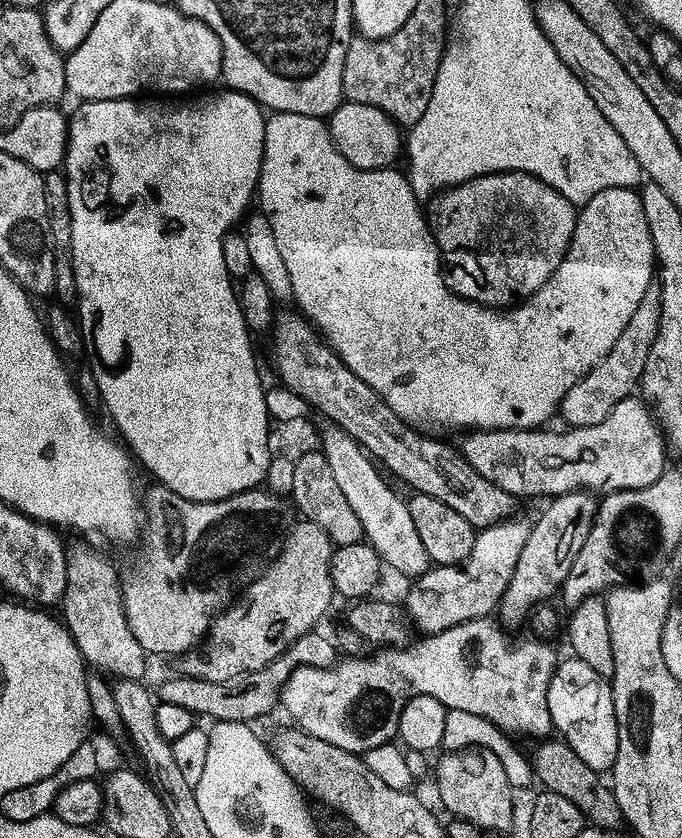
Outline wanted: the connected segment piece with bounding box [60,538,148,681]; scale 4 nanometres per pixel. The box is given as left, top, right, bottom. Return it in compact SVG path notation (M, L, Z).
M78 538L78 541L65 547L66 552L66 590L60 603L62 620L68 632L75 639L75 644L82 653L85 663L96 670L101 670L109 677L121 680L139 680L146 672L148 653L135 638L126 620L123 591L119 571L116 572L111 562L89 541Z

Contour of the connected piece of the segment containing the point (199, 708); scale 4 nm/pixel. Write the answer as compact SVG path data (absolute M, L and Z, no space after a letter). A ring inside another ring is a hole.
M253 674L247 679L227 680L226 682L206 682L192 676L181 675L180 680L168 680L160 688L159 699L174 706L182 706L197 717L209 716L209 721L242 720L256 722L272 707L278 704L277 685L263 684L259 675Z

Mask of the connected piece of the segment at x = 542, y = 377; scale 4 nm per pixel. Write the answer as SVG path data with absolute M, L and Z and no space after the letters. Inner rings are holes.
M278 112L267 117L264 126L264 157L260 167L260 182L258 185L258 204L270 226L274 226L274 238L278 242L278 250L282 254L282 262L286 262L286 270L290 270L290 282L295 303L300 303L299 311L323 335L327 343L340 344L344 352L360 352L364 360L380 360L376 368L372 368L372 384L376 384L374 391L384 399L398 414L398 418L407 421L411 426L421 429L432 428L464 428L463 430L491 430L493 428L530 428L539 429L551 416L557 415L562 398L577 382L606 354L610 354L610 346L618 342L618 334L626 330L626 322L634 310L642 302L646 290L654 282L654 249L650 230L646 222L646 214L642 210L639 195L631 188L611 188L602 190L590 198L579 209L576 217L576 232L568 244L568 252L564 261L554 270L552 277L527 300L509 307L507 310L490 308L475 300L463 300L455 296L446 286L442 271L442 253L436 247L436 240L432 230L428 227L425 213L422 211L421 201L414 194L407 175L403 171L396 172L395 167L379 168L378 170L362 170L346 158L332 145L332 135L328 133L327 123L319 116L306 114L290 114Z

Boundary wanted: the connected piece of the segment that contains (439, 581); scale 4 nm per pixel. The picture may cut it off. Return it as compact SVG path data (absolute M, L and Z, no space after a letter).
M506 519L479 529L473 549L462 566L448 563L429 567L413 583L416 585L402 600L402 608L415 631L417 628L420 634L435 634L467 620L491 617L499 609L502 594L510 586L510 578L514 578L514 566L518 566L518 554L526 546L530 527L527 519L515 520Z

